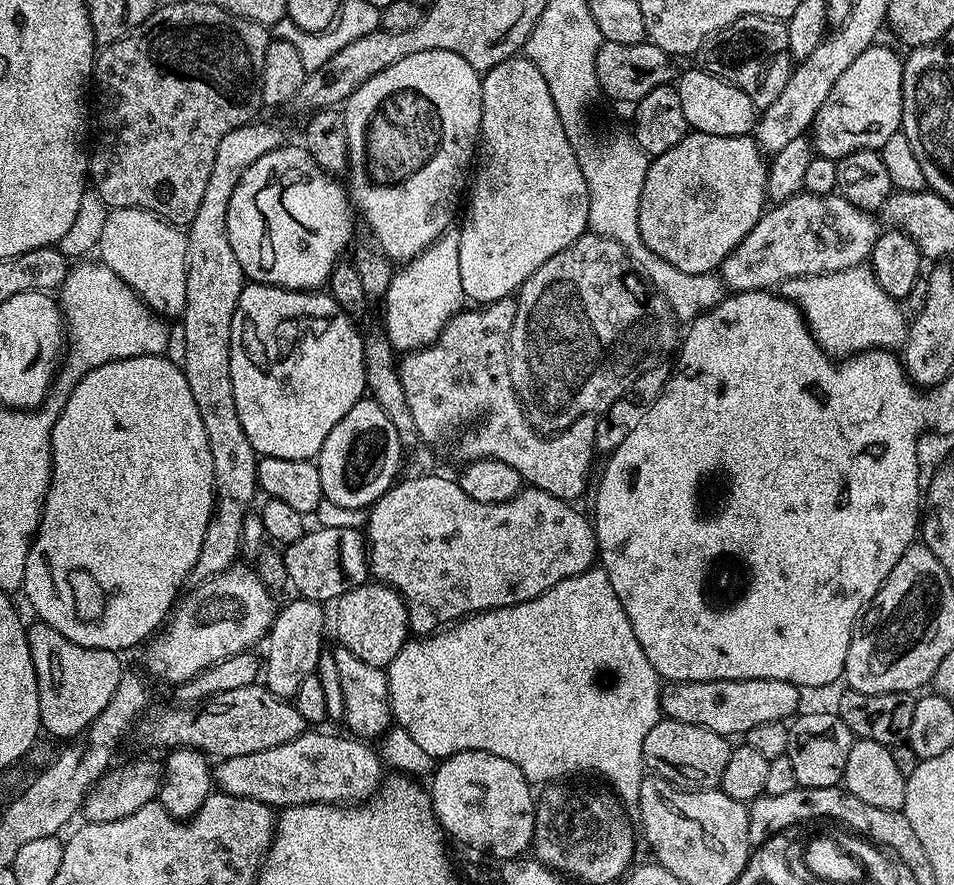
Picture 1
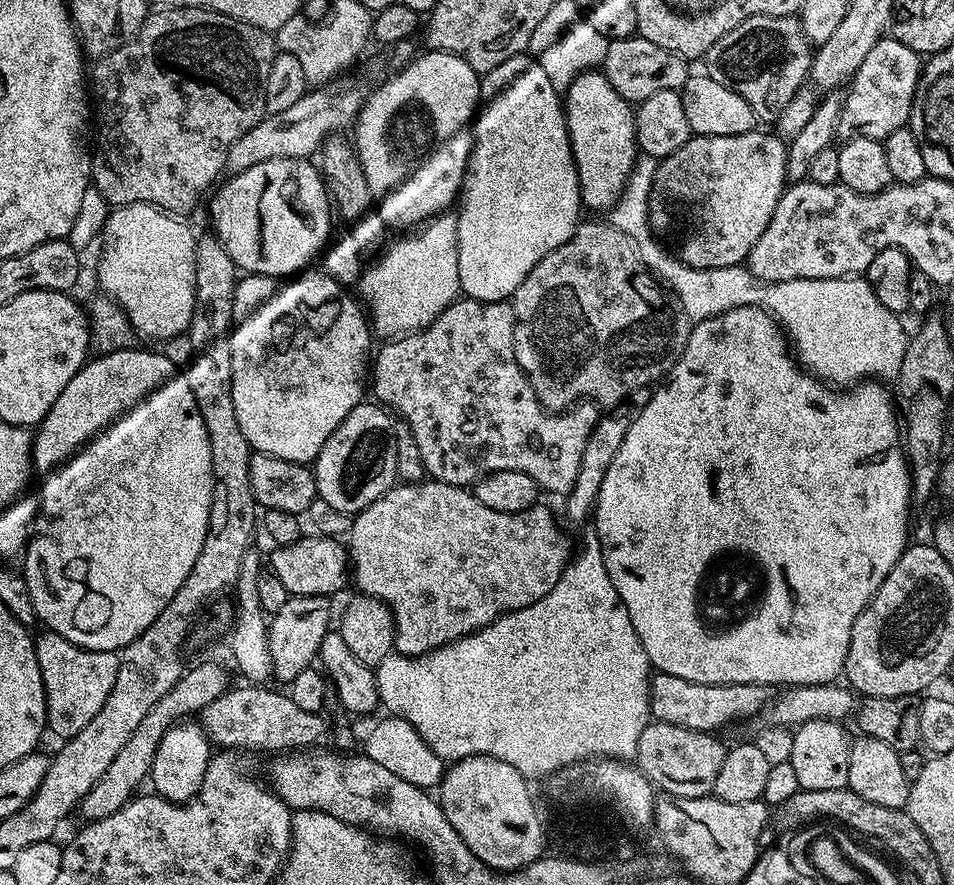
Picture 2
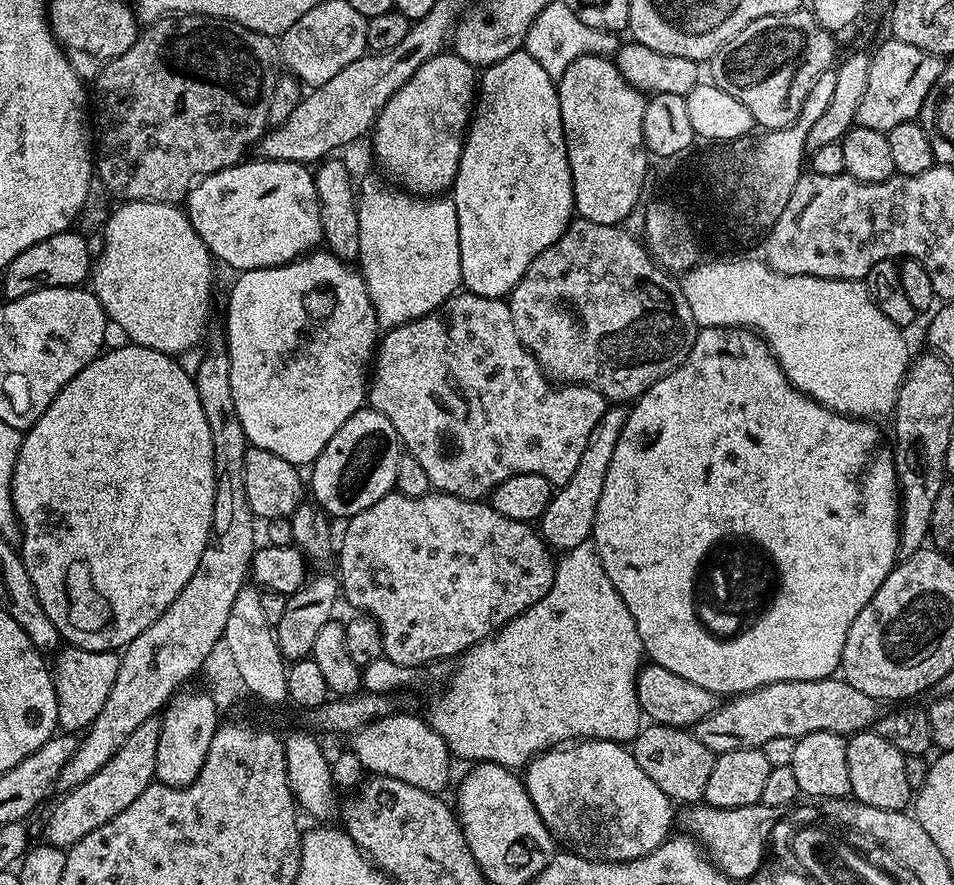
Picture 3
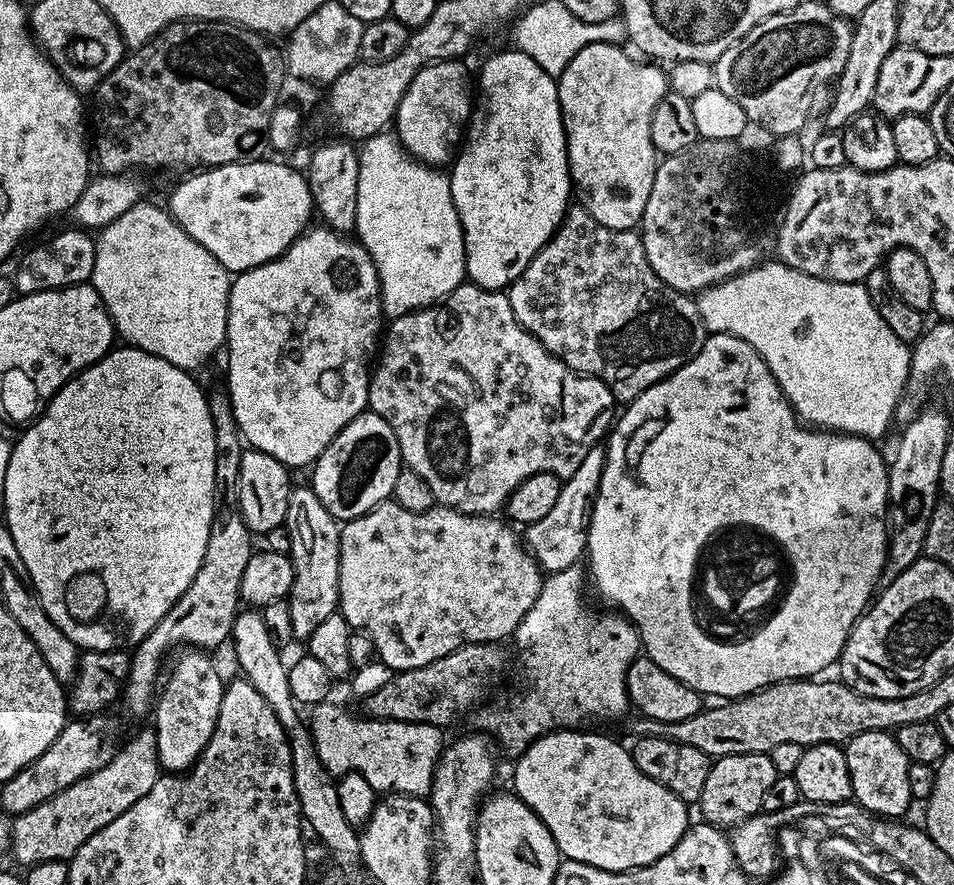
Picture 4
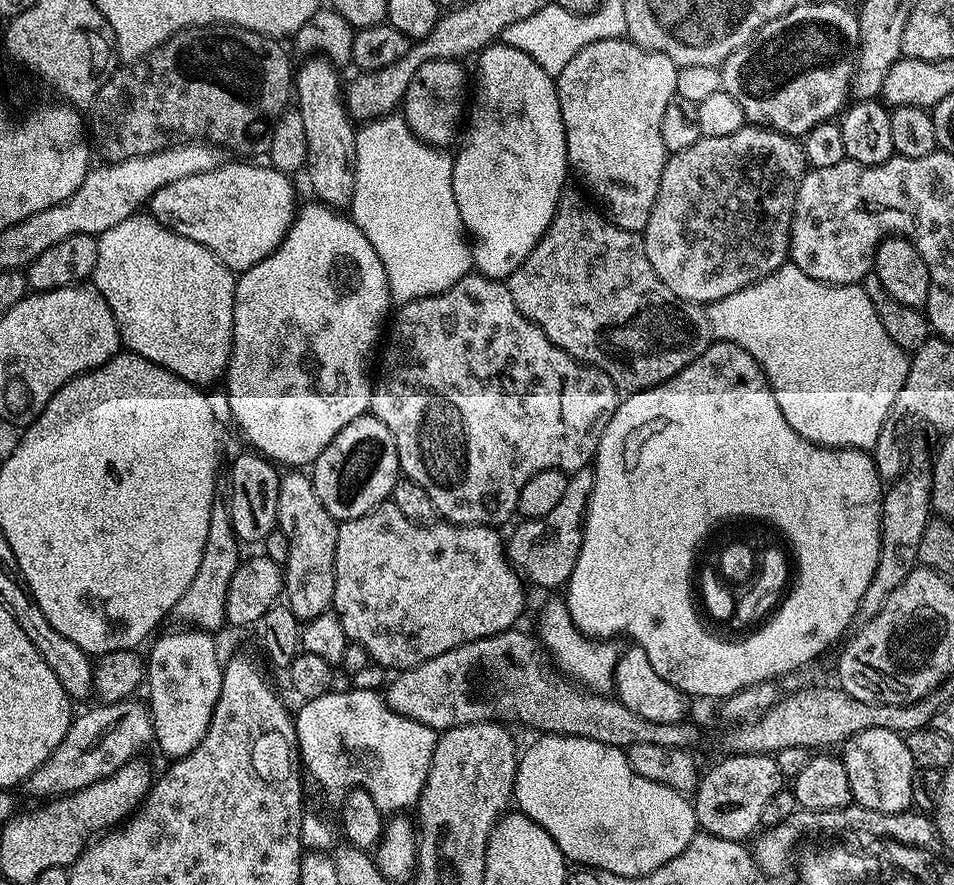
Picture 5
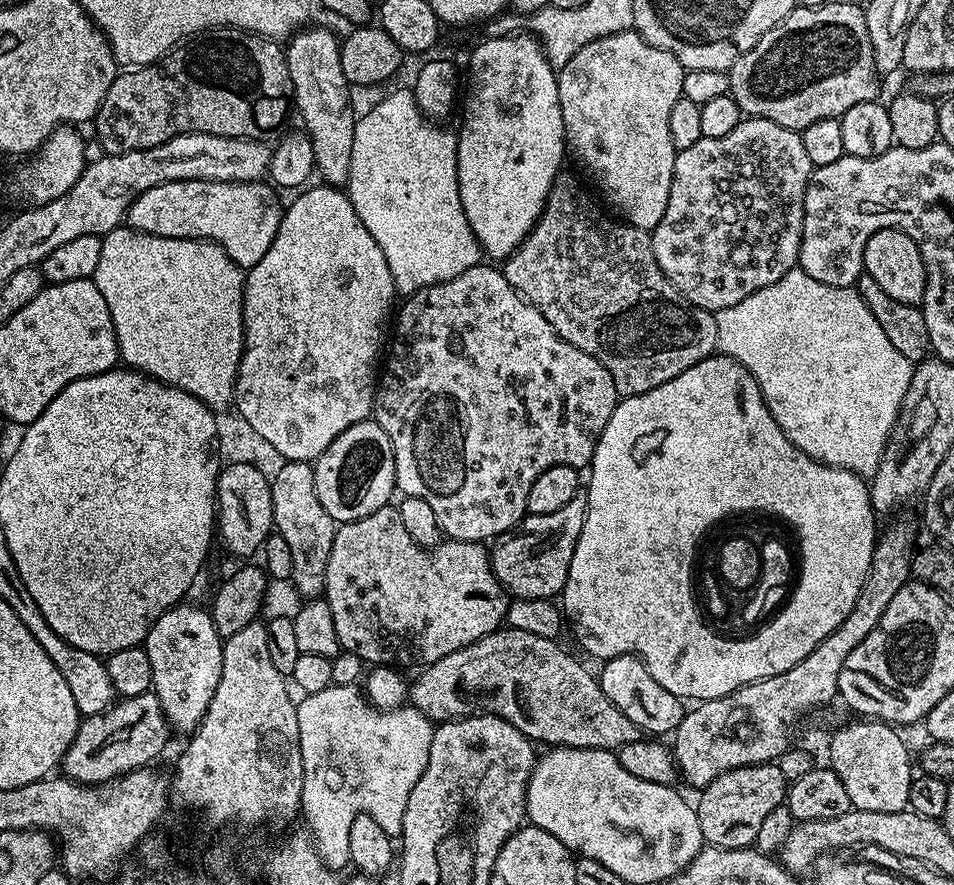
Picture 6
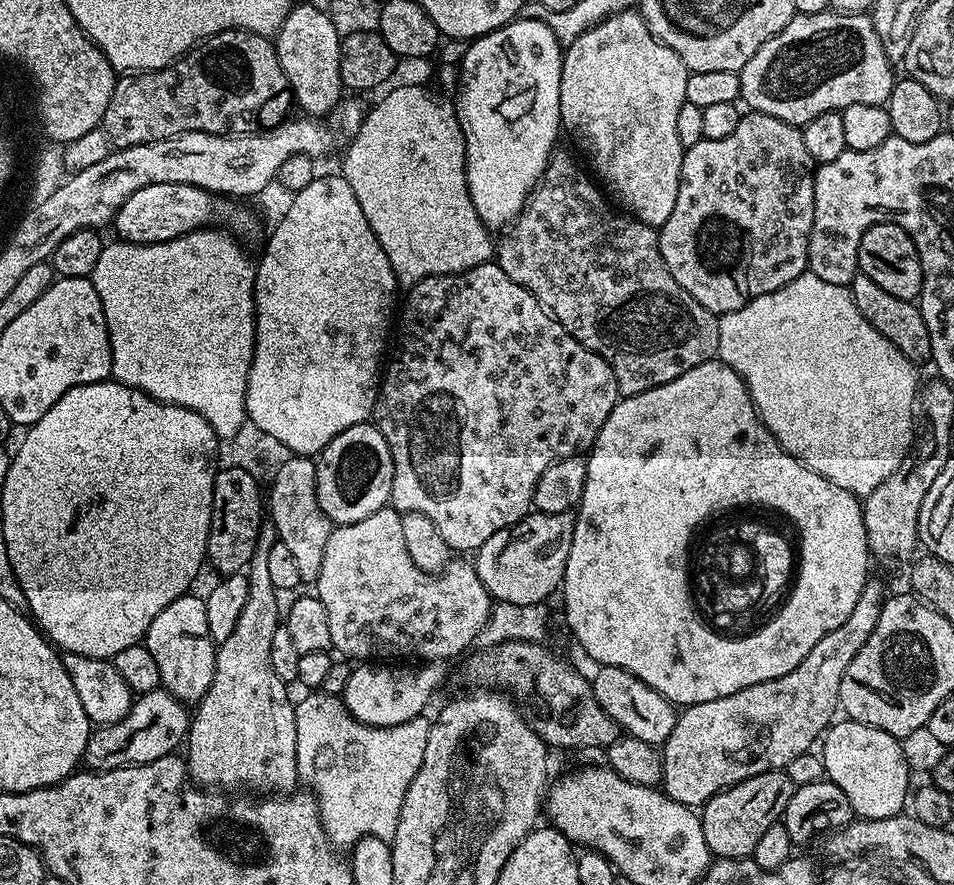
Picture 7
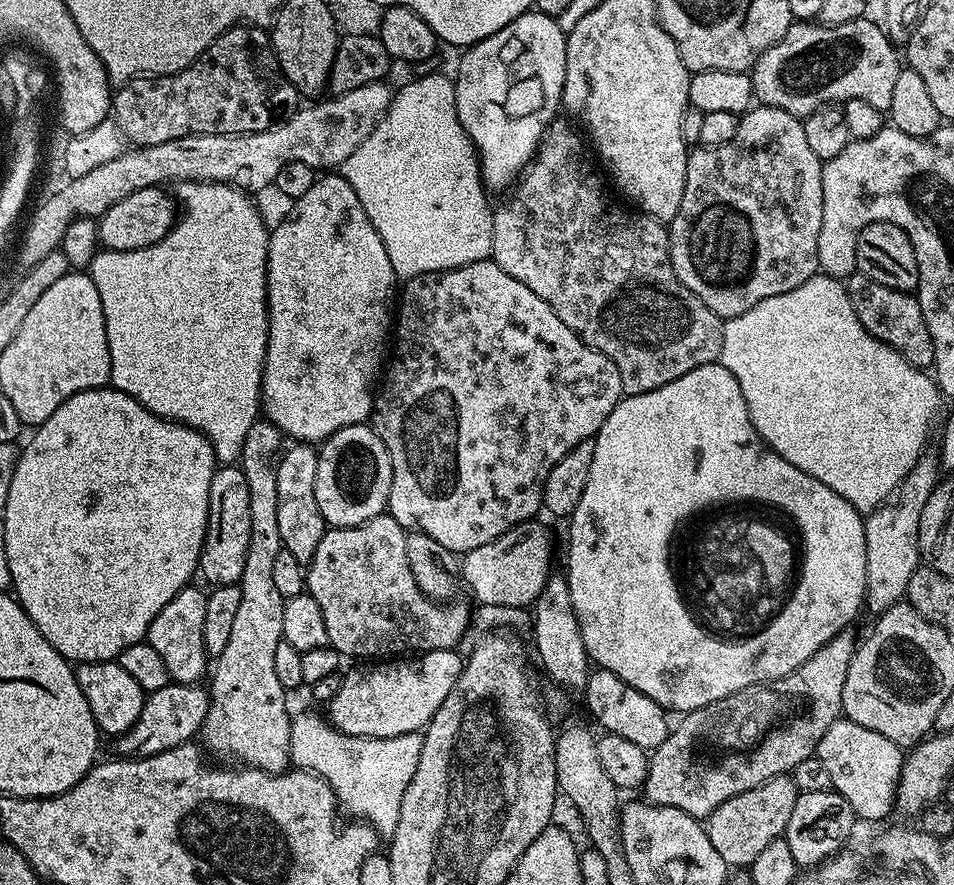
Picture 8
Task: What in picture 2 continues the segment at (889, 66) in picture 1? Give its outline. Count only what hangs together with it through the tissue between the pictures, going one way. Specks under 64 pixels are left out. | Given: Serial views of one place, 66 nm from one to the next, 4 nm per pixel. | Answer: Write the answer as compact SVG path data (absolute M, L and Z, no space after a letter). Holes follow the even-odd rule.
M881 38L874 50L866 54L862 66L858 66L847 85L848 96L843 97L839 135L844 138L865 136L883 142L895 128L905 127L916 97L916 87L920 84L921 71L921 53L910 50L910 46L902 46L897 40Z

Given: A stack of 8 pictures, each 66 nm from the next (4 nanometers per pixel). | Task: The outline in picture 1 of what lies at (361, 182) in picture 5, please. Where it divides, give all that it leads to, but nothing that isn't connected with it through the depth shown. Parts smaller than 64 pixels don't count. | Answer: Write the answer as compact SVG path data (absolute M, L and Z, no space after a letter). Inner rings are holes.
M449 230L442 233L425 252L420 252L393 271L392 281L382 301L382 331L397 353L411 354L433 344L448 319L465 307L462 273L458 270L459 245L459 231Z

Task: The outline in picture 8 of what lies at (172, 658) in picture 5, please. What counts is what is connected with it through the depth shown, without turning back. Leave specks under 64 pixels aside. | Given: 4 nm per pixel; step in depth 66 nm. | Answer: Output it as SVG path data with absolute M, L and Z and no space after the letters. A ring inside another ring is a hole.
M189 586L174 594L174 598L170 598L170 602L166 602L162 610L158 610L154 622L150 622L146 637L146 643L154 646L154 650L158 650L158 655L162 657L169 681L178 684L200 684L210 668L210 657L202 638L208 592L196 587Z

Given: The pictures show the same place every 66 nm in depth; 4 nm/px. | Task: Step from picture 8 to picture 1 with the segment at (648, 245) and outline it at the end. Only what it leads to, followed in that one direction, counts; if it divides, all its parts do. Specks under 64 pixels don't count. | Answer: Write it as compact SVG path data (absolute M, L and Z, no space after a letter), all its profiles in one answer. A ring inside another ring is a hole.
M585 234L575 240L566 250L558 250L554 258L546 258L534 274L530 274L527 282L518 289L518 295L515 297L516 313L514 314L514 326L508 335L508 369L510 370L510 382L514 382L516 396L520 400L520 405L524 408L526 418L532 423L533 428L541 434L555 434L566 430L578 418L583 416L596 416L597 414L607 413L609 408L615 408L625 399L626 393L631 389L632 384L640 376L641 372L650 370L661 363L663 352L668 352L677 347L678 332L676 336L676 327L678 321L672 314L672 309L664 306L661 301L650 291L649 285L634 271L632 263L628 261L626 250L618 246L605 236L595 234Z

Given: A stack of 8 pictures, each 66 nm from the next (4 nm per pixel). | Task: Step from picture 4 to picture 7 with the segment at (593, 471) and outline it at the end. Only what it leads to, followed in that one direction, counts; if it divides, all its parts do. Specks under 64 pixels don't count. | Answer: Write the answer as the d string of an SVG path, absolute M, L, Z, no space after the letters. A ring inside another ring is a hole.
M533 511L512 528L498 530L486 538L474 553L476 573L492 595L493 601L527 606L543 604L547 596L557 595L564 583L566 558L570 558L570 542L574 542L576 517L572 512L542 514Z

